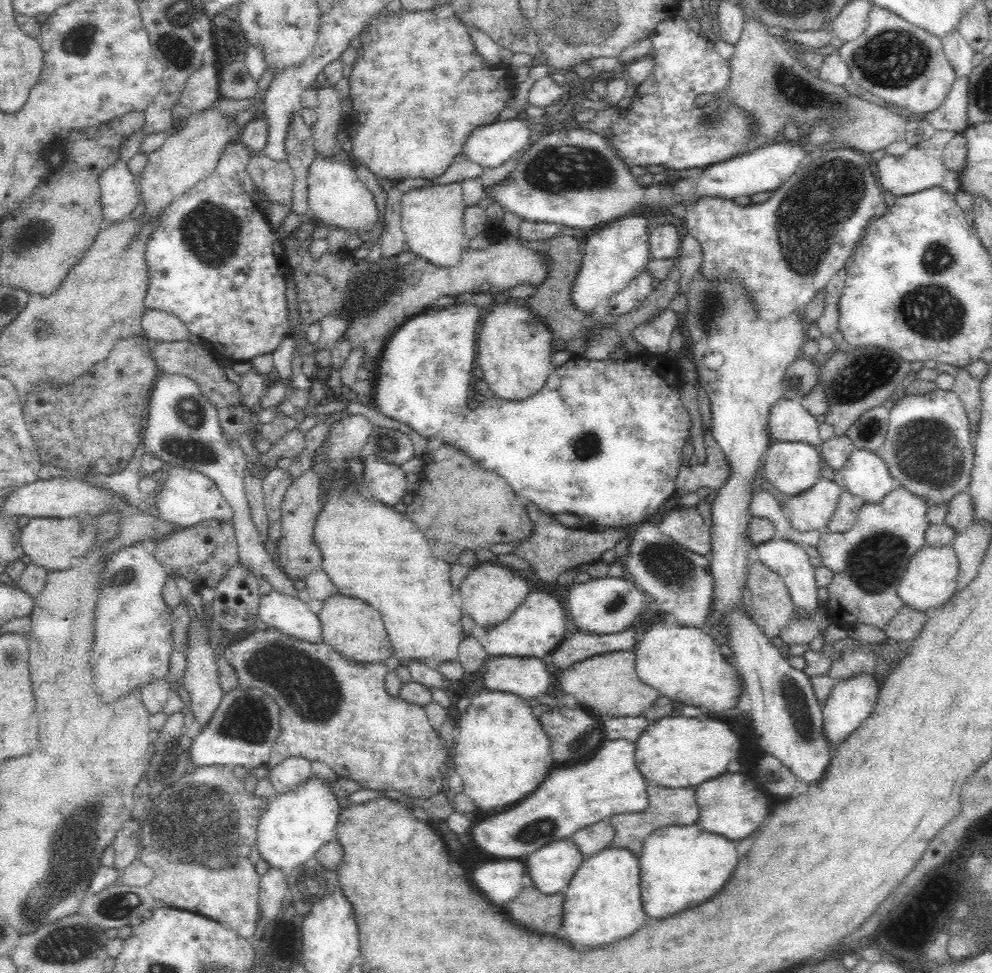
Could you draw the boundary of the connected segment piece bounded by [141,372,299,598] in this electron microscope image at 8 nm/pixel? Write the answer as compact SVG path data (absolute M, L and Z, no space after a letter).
M160 372L153 384L148 424L146 429L143 429L141 442L143 453L150 453L164 460L167 467L178 465L212 479L232 509L231 520L239 546L239 562L249 568L259 580L268 580L273 590L292 598L299 598L299 590L295 588L294 582L270 559L270 554L264 549L258 529L251 519L245 493L245 474L249 468L246 455L238 445L230 443L224 436L219 423L219 409L203 395L198 383L181 374Z

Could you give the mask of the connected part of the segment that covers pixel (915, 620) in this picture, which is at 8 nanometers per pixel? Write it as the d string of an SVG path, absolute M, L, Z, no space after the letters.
M903 607L898 615L888 623L885 628L887 639L892 641L913 642L922 630L927 617L924 611L916 611L909 607Z

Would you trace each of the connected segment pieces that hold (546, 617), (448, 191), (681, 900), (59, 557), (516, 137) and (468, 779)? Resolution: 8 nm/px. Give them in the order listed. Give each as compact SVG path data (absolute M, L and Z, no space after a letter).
M531 592L506 622L490 627L482 636L482 645L489 657L512 656L542 659L566 638L566 612L560 600L546 592Z
M463 183L408 190L401 198L401 225L410 250L436 267L453 267L460 262L463 249L468 246L464 237L463 216L467 207L462 192Z
M696 825L688 826L663 826L651 832L642 844L638 856L640 866L640 900L647 918L666 918L684 908L698 906L716 894L724 882L730 878L738 865L738 852L734 841L724 836L708 833Z
M32 517L28 520L28 523L21 528L19 541L24 554L29 556L32 562L47 568L49 571L64 570L72 566L73 559L84 556L88 550L94 546L94 530L92 530L92 527L88 527L88 525L82 527L82 523L80 523L76 517Z
M524 117L496 120L493 124L476 128L463 153L483 170L498 168L516 160L532 141Z
M506 692L476 694L458 720L455 746L451 750L449 759L462 779L462 797L473 800L474 804L484 812L502 812L508 806L524 800L544 782L552 768L552 764L550 766L546 764L546 760L551 760L548 758L551 752L550 742L538 717L534 716L533 708L516 694L506 694Z

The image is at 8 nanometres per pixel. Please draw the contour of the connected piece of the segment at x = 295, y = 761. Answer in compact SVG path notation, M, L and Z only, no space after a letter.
M286 757L272 768L268 777L279 795L308 782L312 776L311 761L307 758Z

